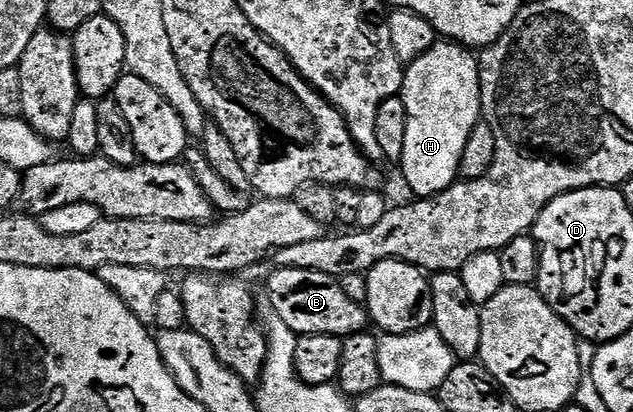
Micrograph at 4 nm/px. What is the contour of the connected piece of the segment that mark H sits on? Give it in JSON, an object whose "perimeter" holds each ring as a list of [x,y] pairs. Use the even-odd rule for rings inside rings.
{"perimeter":[[[454,40],[436,41],[435,46],[425,52],[425,56],[413,60],[406,67],[405,101],[408,108],[405,148],[401,159],[403,178],[407,181],[408,188],[415,193],[412,195],[430,198],[432,194],[439,194],[455,185],[460,177],[459,165],[463,162],[467,141],[483,114],[478,57],[468,47],[460,46]],[[427,77],[447,78],[447,86],[451,89],[451,102],[455,105],[448,108],[447,118],[439,118],[443,114],[442,108],[439,107],[443,102],[441,95],[432,96],[431,102],[435,106],[423,106],[427,102]],[[463,89],[467,89],[467,94],[463,94]],[[459,106],[463,106],[463,110]]]}

